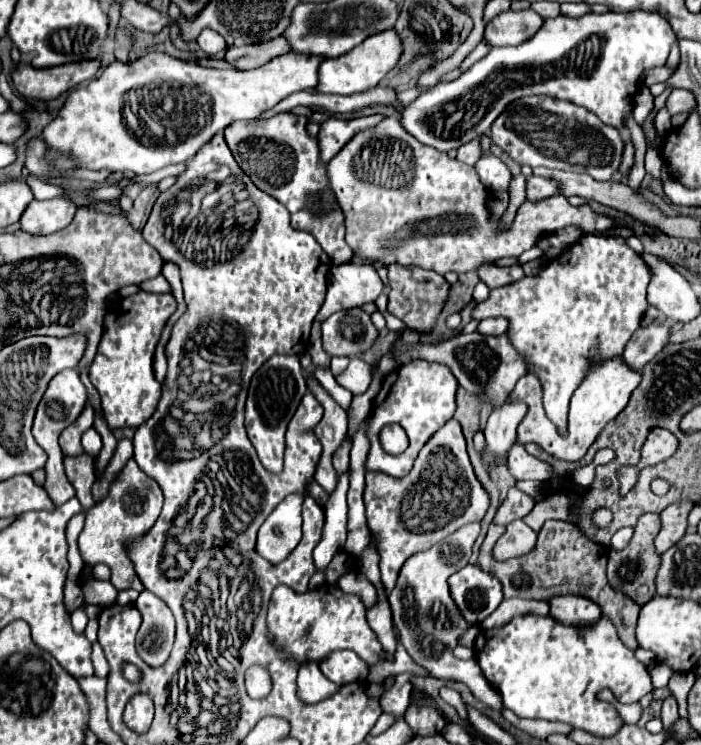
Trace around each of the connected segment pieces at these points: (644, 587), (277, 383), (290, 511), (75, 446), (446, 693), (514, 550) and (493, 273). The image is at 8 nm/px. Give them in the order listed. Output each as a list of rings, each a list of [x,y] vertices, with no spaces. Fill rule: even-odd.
[[[643,513],[639,517],[637,525],[633,527],[635,531],[633,531],[631,543],[621,551],[617,551],[617,549],[609,551],[607,579],[609,579],[611,587],[627,593],[639,605],[645,605],[651,597],[655,597],[655,577],[657,577],[657,569],[661,565],[661,555],[657,553],[657,549],[653,545],[653,539],[657,537],[659,527],[661,527],[661,521],[659,521],[657,513]]]
[[[273,355],[251,379],[247,405],[245,405],[245,427],[247,435],[257,449],[263,467],[271,473],[283,471],[283,451],[285,451],[285,429],[291,421],[301,397],[307,393],[307,383],[299,357],[295,355]]]
[[[303,493],[287,495],[265,519],[257,537],[257,553],[271,563],[281,563],[302,538]]]
[[[87,405],[85,411],[81,413],[81,417],[77,419],[77,423],[69,425],[61,437],[59,437],[59,445],[63,449],[65,457],[77,457],[83,455],[83,447],[81,447],[81,435],[93,425],[93,409]]]
[[[444,686],[439,691],[439,696],[442,700],[452,705],[456,709],[460,718],[468,720],[467,709],[465,704],[461,702],[461,697],[459,693],[448,686]]]
[[[517,519],[509,523],[505,533],[499,537],[493,549],[493,555],[499,561],[519,557],[523,553],[529,553],[535,547],[535,541],[537,541],[537,533],[529,525],[525,525],[521,519]]]
[[[483,265],[483,269],[479,269],[479,277],[481,281],[485,281],[489,285],[489,289],[497,289],[497,287],[505,287],[513,281],[519,281],[525,277],[521,265],[515,267],[495,267],[491,265]]]

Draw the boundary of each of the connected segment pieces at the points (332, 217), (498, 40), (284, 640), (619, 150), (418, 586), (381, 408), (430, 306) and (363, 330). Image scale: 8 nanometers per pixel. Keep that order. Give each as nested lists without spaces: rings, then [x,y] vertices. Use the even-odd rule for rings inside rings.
[[[331,193],[323,195],[327,209],[327,217],[313,217],[311,213],[307,213],[307,209],[303,209],[301,213],[291,215],[291,225],[295,229],[303,229],[307,233],[311,233],[317,243],[323,247],[323,251],[331,257],[333,265],[341,265],[341,263],[349,263],[353,257],[351,247],[345,243],[345,225],[343,225],[343,211],[339,211],[337,201],[333,201]]]
[[[533,9],[525,11],[505,11],[491,25],[485,27],[485,39],[493,47],[505,45],[521,45],[531,39],[543,25],[543,17]]]
[[[279,585],[273,591],[271,605],[269,605],[269,637],[283,645],[291,657],[295,657],[299,663],[307,659],[321,661],[325,655],[335,650],[352,650],[356,652],[368,667],[376,664],[379,659],[381,643],[377,641],[377,635],[369,627],[365,619],[365,605],[361,597],[343,593],[337,585],[321,585],[319,589],[307,591],[307,593],[295,593],[287,585]]]
[[[523,97],[515,101],[497,117],[489,135],[519,165],[587,173],[595,181],[609,181],[623,155],[623,139],[615,127],[605,125],[583,107],[553,97]]]
[[[467,523],[449,537],[435,543],[431,549],[417,553],[415,557],[409,557],[399,573],[397,587],[389,595],[389,603],[393,609],[393,621],[401,635],[401,643],[417,665],[421,665],[435,679],[457,679],[465,683],[479,701],[497,709],[501,705],[501,697],[495,689],[491,689],[489,681],[483,677],[481,669],[477,667],[479,663],[474,661],[477,660],[476,657],[461,660],[453,655],[457,639],[471,625],[467,625],[465,617],[451,599],[447,579],[469,563],[473,543],[479,537],[479,529],[479,523]]]
[[[413,361],[413,363],[401,365],[393,373],[389,373],[385,377],[385,387],[381,389],[381,393],[375,401],[373,411],[371,411],[371,419],[369,419],[369,433],[367,435],[371,441],[371,451],[369,451],[369,459],[367,459],[367,469],[383,471],[391,477],[405,477],[411,471],[423,445],[431,439],[431,435],[435,431],[439,431],[453,417],[453,413],[455,413],[455,389],[457,389],[455,377],[449,373],[447,367],[443,367],[439,363]],[[391,423],[403,425],[403,429],[409,437],[409,447],[397,457],[383,451],[381,441],[379,441],[381,429],[385,425],[391,425]]]
[[[389,265],[387,269],[389,269],[389,305],[387,305],[389,313],[399,317],[409,329],[413,329],[419,335],[431,333],[447,301],[449,283],[445,281],[445,277],[419,267]]]
[[[361,309],[337,311],[323,321],[323,347],[329,355],[353,357],[365,353],[377,337],[377,329]]]

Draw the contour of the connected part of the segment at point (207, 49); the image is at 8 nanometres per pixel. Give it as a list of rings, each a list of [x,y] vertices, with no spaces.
[[[205,29],[205,31],[197,37],[197,43],[199,43],[199,47],[203,49],[203,53],[209,55],[209,57],[215,57],[215,55],[219,55],[221,51],[227,51],[227,45],[225,45],[223,37],[219,37],[219,33],[215,33],[215,31],[211,31],[211,29]]]

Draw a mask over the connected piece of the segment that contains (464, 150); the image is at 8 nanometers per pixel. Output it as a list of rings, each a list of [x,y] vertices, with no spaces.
[[[479,139],[469,141],[469,143],[465,143],[465,145],[461,145],[457,149],[457,159],[463,161],[463,163],[467,163],[467,165],[475,165],[481,159],[481,151],[479,149],[481,149]]]

